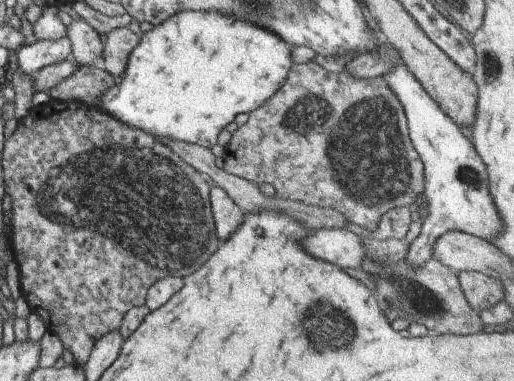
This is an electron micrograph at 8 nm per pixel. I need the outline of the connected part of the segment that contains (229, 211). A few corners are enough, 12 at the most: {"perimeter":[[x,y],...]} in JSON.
{"perimeter":[[218,186],[209,189],[215,235],[226,240],[244,213]]}

